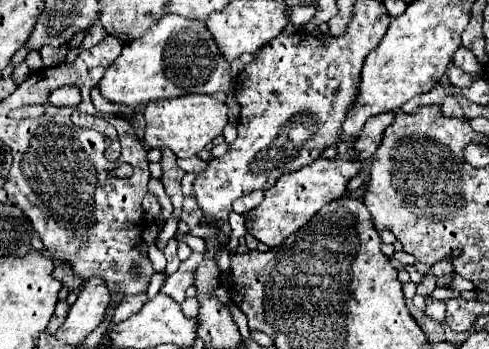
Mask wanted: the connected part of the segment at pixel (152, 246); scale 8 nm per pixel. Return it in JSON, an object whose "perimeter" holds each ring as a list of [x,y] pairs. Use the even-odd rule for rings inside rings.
{"perimeter":[[[150,242],[150,244],[148,244],[148,256],[150,256],[156,272],[164,270],[164,266],[166,266],[166,256],[164,256],[164,252],[156,246],[156,242]]]}

